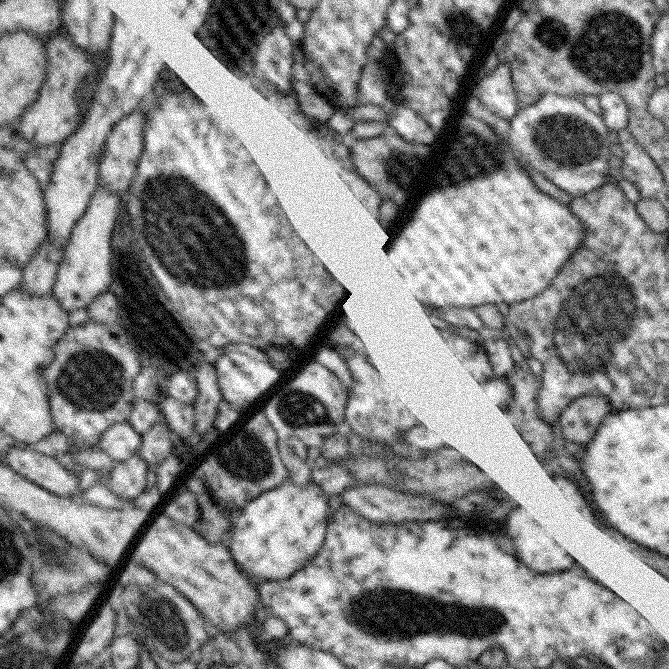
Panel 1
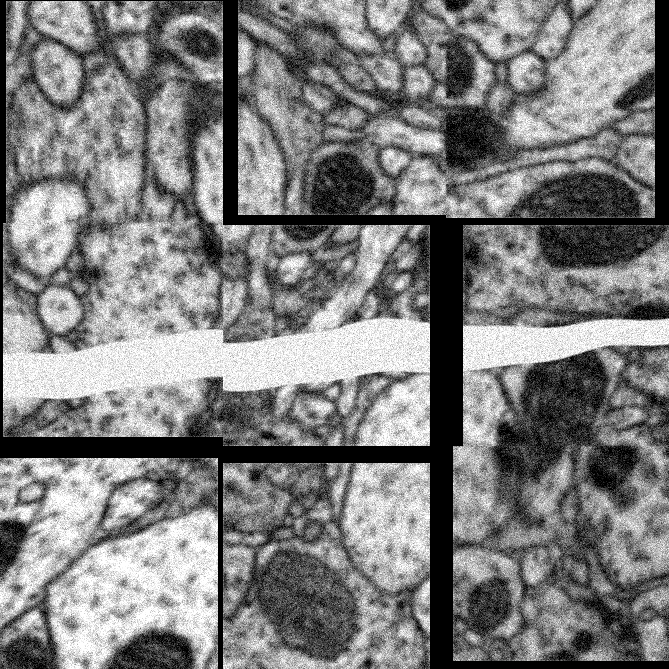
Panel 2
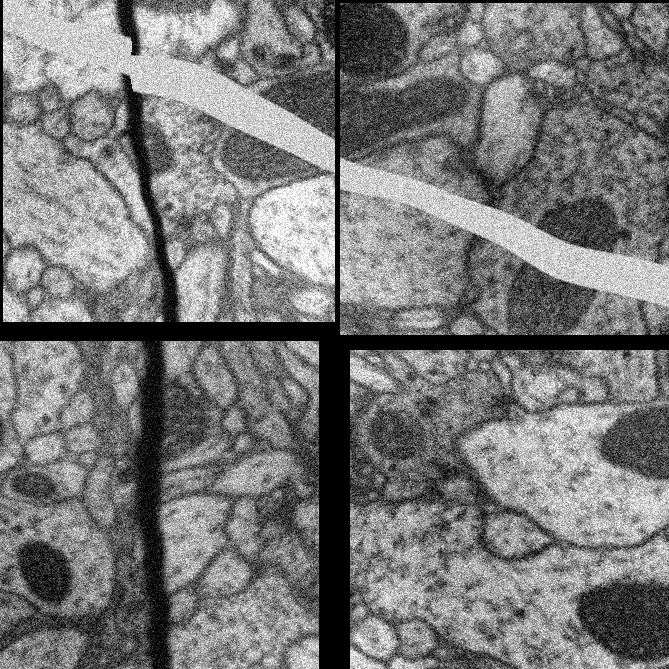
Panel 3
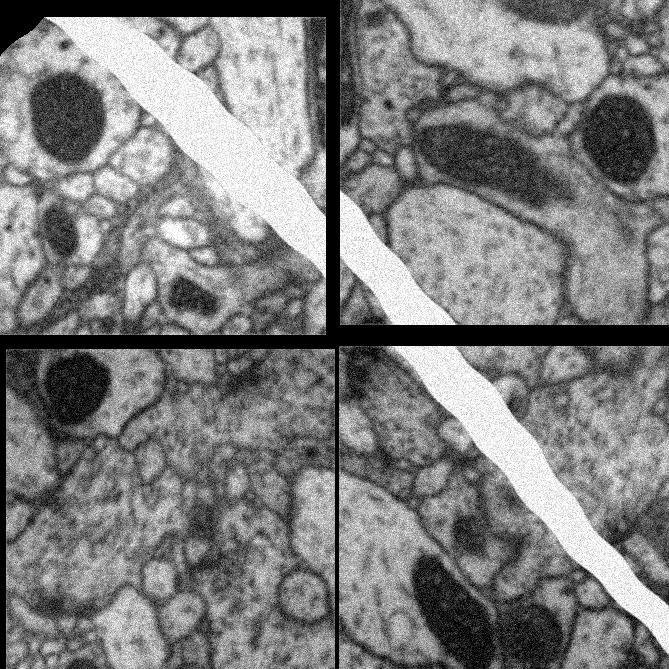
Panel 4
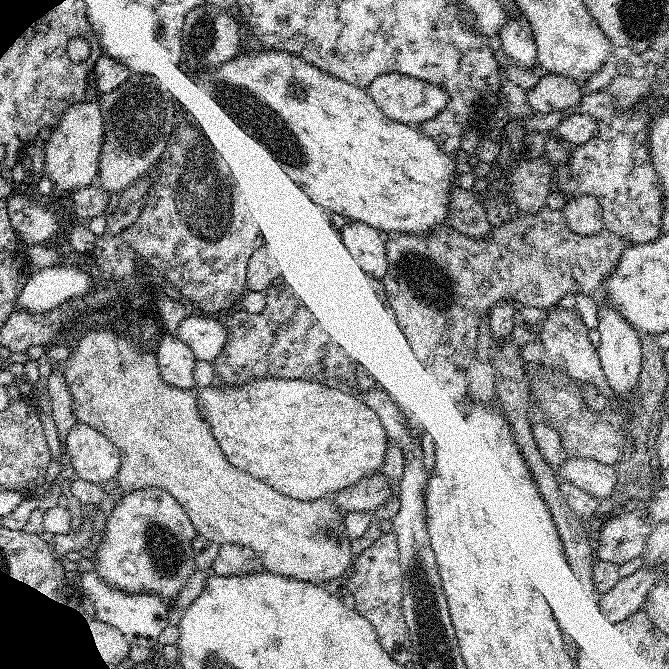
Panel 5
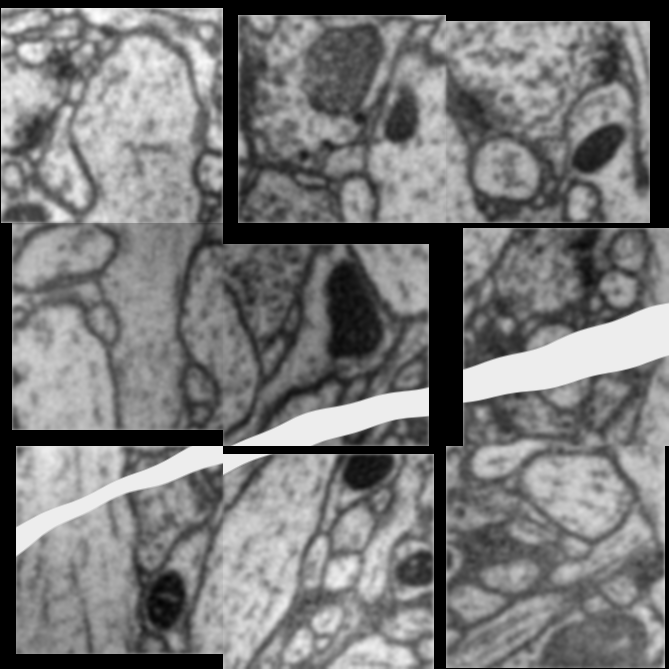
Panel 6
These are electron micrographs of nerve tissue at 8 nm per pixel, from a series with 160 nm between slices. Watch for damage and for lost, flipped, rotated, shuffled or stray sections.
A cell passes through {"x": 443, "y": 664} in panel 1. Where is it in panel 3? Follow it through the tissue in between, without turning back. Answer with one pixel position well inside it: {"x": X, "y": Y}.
{"x": 378, "y": 639}

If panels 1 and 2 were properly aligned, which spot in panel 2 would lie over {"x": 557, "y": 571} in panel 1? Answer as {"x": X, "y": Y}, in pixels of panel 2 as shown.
{"x": 106, "y": 519}

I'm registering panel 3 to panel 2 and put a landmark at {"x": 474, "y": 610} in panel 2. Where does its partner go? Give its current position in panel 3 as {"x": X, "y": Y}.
{"x": 541, "y": 101}

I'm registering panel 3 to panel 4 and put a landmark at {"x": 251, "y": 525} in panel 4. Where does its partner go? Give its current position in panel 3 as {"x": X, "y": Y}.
{"x": 405, "y": 530}

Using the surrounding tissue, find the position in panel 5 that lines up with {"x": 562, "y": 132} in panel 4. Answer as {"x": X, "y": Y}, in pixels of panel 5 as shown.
{"x": 219, "y": 557}

